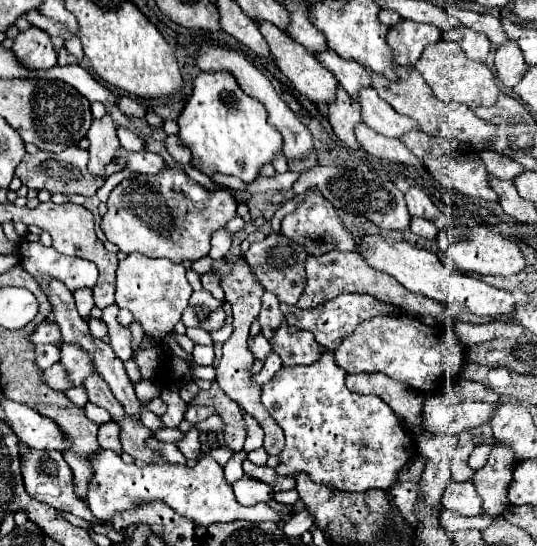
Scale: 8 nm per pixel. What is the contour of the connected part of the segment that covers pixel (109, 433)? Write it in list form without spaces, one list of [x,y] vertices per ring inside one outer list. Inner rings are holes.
[[[110,421],[106,425],[100,425],[100,431],[98,431],[98,443],[100,443],[100,447],[112,449],[118,455],[122,455],[122,447],[120,447],[118,433],[120,433],[120,429],[118,429],[118,425],[114,421]]]

